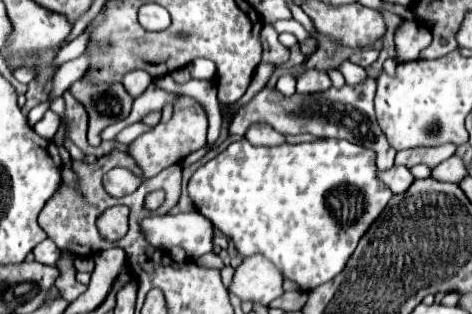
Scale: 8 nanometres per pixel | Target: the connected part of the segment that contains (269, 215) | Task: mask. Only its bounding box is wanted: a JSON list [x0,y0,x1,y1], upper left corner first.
[189,138,393,290]

